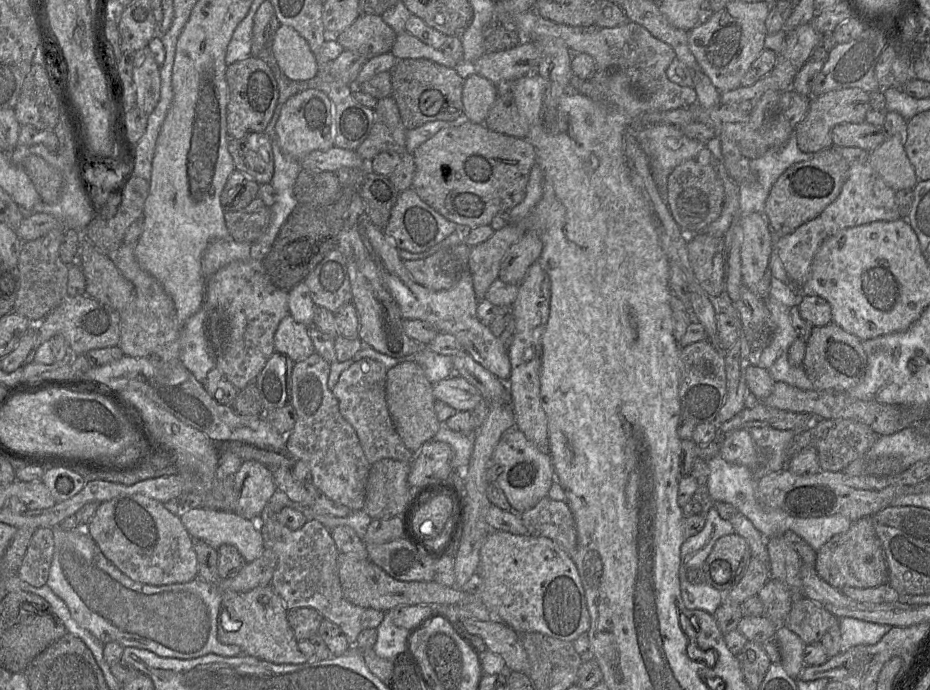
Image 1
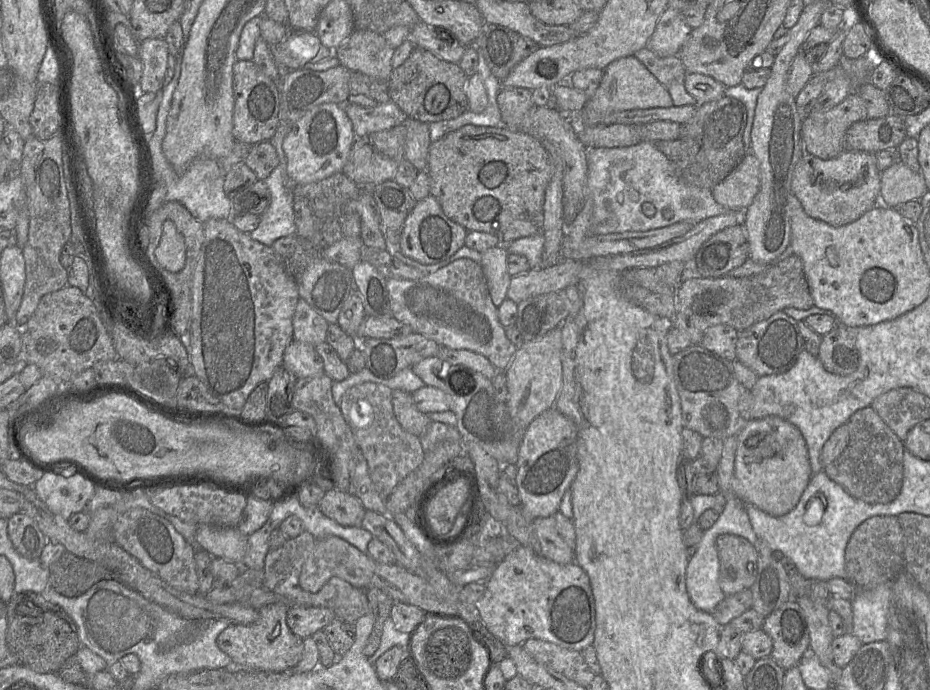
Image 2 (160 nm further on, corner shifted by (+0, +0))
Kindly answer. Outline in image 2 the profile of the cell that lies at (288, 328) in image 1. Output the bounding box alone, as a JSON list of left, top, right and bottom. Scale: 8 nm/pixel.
[282,340,324,379]

